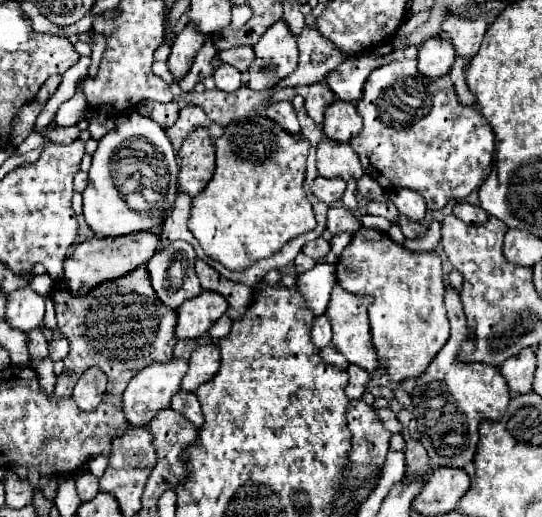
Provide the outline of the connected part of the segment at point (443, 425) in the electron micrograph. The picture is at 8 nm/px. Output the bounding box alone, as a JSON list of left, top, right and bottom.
[412,288,510,468]

